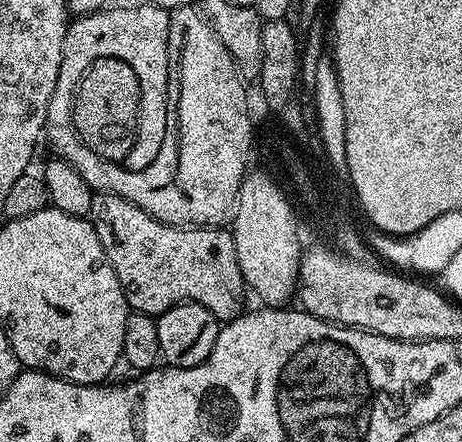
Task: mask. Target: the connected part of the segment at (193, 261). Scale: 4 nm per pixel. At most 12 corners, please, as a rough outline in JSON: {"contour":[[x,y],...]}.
{"contour":[[107,191],[90,215],[131,312],[237,319],[234,236]]}

